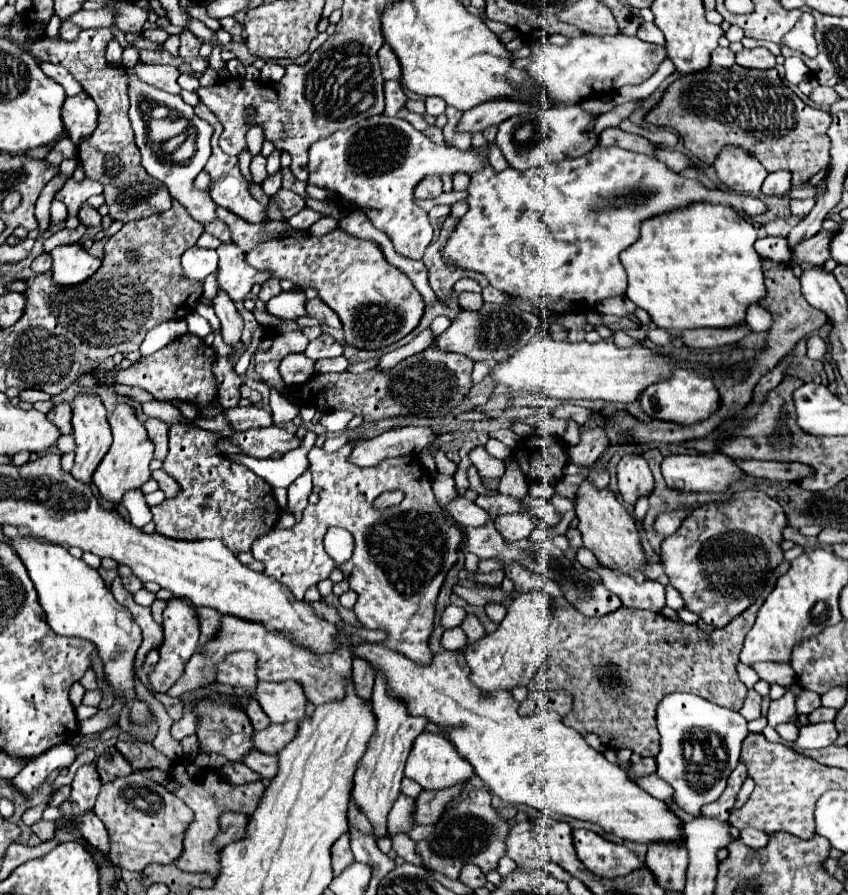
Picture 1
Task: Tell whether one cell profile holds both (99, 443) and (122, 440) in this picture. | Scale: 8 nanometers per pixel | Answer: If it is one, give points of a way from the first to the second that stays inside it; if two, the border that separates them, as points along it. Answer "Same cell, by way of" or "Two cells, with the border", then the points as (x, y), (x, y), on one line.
Two cells, with the border (93, 482), (93, 474), (112, 444), (112, 430), (109, 426), (108, 418)

